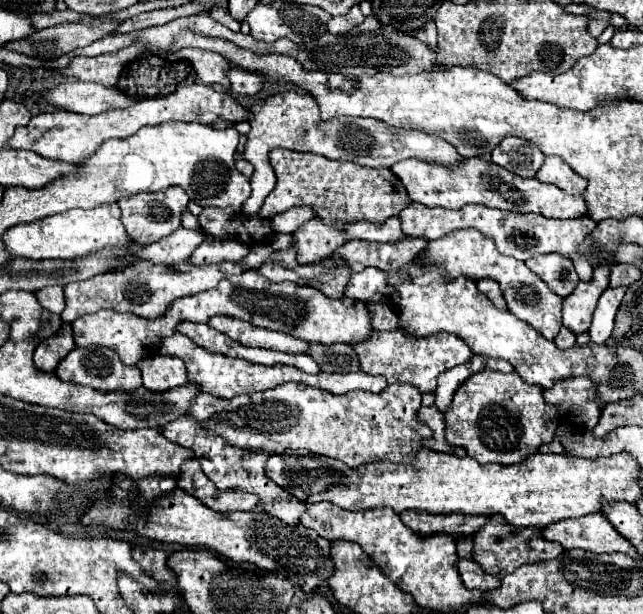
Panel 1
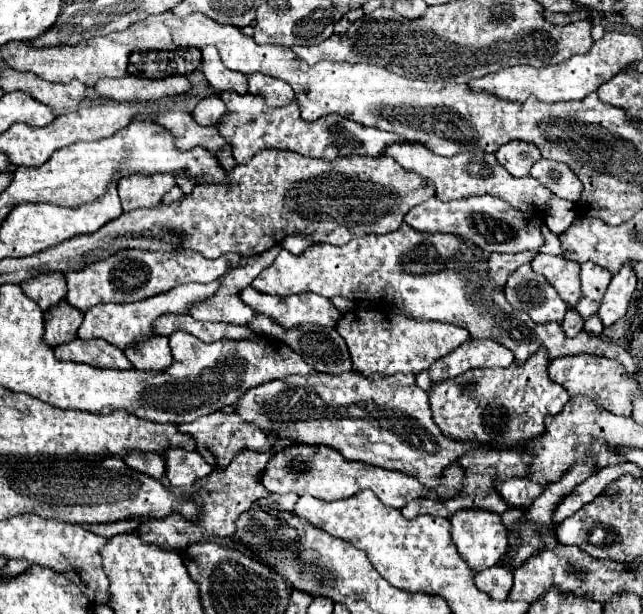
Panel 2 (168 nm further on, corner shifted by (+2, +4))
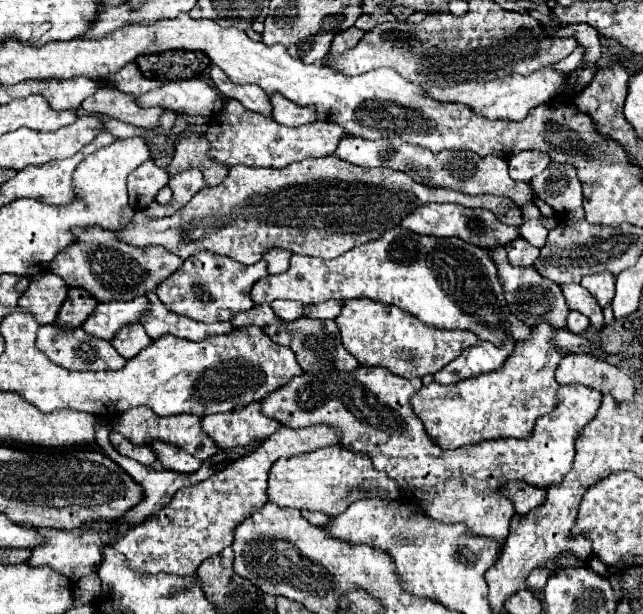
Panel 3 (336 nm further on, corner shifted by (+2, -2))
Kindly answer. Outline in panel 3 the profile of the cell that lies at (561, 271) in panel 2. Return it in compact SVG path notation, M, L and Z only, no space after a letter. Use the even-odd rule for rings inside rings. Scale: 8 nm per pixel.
M565 284L565 286L561 286L561 290L563 290L571 310L583 312L597 330L603 328L603 308L599 308L599 304L595 304L595 298L581 284Z

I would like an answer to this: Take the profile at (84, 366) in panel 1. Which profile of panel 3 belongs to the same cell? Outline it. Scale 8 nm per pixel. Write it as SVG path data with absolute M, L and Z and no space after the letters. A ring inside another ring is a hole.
M59 324L51 326L41 326L37 334L37 348L55 364L67 368L67 370L99 370L99 368L123 368L125 358L115 352L111 342L99 340L95 336L87 336L81 328L69 330L69 328L59 328Z

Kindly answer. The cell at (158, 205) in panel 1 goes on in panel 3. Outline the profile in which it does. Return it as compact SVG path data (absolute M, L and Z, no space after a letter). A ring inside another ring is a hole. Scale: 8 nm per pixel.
M151 158L145 160L139 168L135 168L129 178L127 178L127 186L129 186L129 204L135 210L143 210L147 208L153 200L155 194L169 182L169 174L157 166Z

